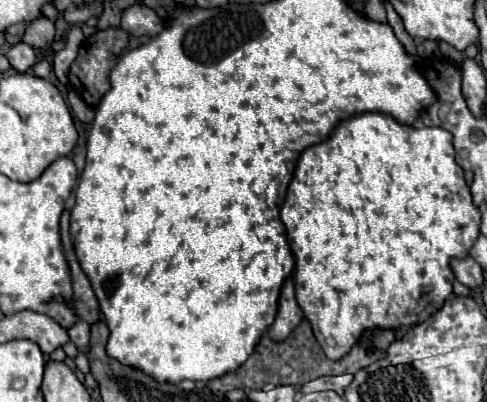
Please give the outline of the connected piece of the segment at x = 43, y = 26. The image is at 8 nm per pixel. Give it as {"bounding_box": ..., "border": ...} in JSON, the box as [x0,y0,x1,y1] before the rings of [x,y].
{"bounding_box":[23,17,55,49],"border":[[[41,17],[41,19],[33,21],[33,23],[27,27],[27,31],[25,31],[25,35],[23,35],[23,41],[25,41],[27,45],[31,45],[31,47],[45,49],[45,47],[51,45],[53,35],[55,35],[53,23],[51,23],[47,17]]]}

